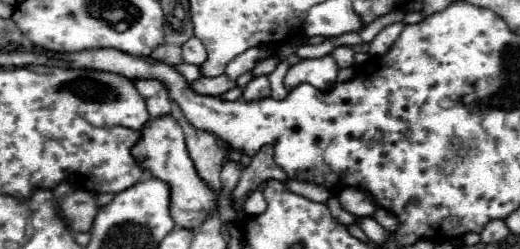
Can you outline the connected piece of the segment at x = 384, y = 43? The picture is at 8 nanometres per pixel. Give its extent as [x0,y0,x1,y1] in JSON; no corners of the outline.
[369,22,405,56]

